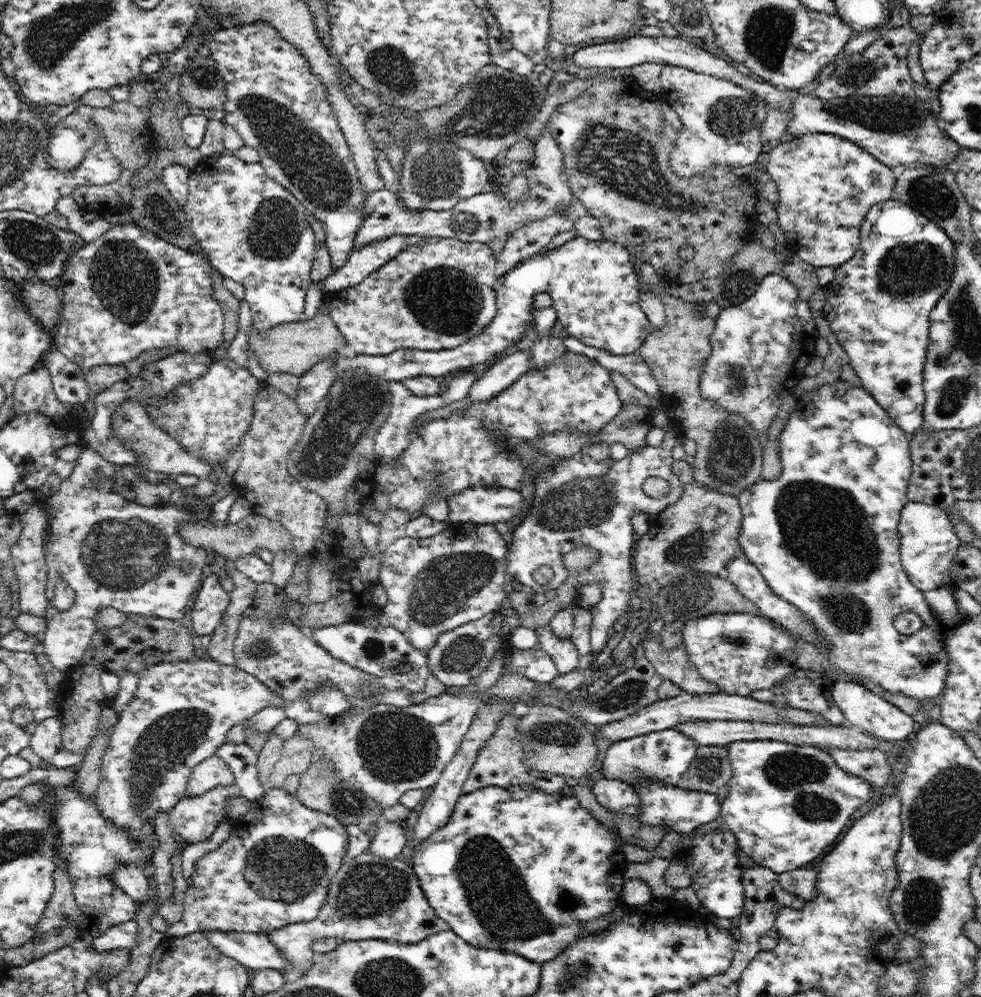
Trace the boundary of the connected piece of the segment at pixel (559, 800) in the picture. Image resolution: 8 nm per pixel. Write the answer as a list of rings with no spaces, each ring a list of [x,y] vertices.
[[[528,784],[508,788],[488,786],[474,790],[470,794],[462,793],[446,826],[438,828],[430,838],[420,842],[414,848],[414,855],[408,860],[414,867],[418,883],[422,887],[430,907],[436,912],[438,918],[448,923],[450,929],[462,940],[476,947],[518,954],[532,962],[543,965],[557,954],[564,952],[573,942],[592,934],[583,931],[584,924],[588,920],[606,916],[613,913],[616,908],[625,906],[621,893],[624,884],[624,868],[626,868],[627,863],[624,855],[622,855],[623,845],[624,842],[618,840],[617,834],[580,806],[578,798],[570,790],[548,794]]]

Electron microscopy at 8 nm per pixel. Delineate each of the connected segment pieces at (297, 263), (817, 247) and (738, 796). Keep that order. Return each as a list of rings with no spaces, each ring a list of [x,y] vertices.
[[[219,155],[213,158],[203,158],[197,165],[189,169],[188,179],[188,200],[187,204],[182,208],[189,220],[192,232],[198,241],[198,246],[208,260],[211,266],[215,267],[223,277],[231,278],[234,282],[241,284],[244,287],[244,300],[251,309],[251,320],[253,321],[254,329],[258,331],[258,335],[266,335],[274,327],[279,325],[288,325],[292,322],[299,322],[305,310],[305,299],[308,290],[310,289],[313,280],[309,277],[311,266],[315,259],[315,252],[318,246],[316,236],[312,231],[312,218],[305,206],[298,199],[286,190],[279,182],[270,178],[264,167],[258,163],[246,163],[240,158],[232,155]]]
[[[808,133],[789,141],[774,144],[769,152],[767,172],[776,183],[779,201],[776,202],[779,228],[786,234],[786,248],[798,254],[800,262],[812,266],[842,266],[848,262],[860,246],[860,231],[868,211],[878,202],[894,198],[896,176],[892,169],[876,160],[867,150],[847,138]]]
[[[738,740],[726,744],[733,769],[730,790],[721,806],[721,818],[736,837],[740,850],[756,865],[776,874],[802,868],[827,848],[832,848],[842,834],[850,816],[863,804],[879,794],[878,788],[864,778],[849,774],[832,760],[832,755],[820,747],[795,745],[779,740]]]

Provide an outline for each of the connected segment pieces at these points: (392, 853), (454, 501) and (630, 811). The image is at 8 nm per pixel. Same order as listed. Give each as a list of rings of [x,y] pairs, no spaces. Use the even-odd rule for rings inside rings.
[[[402,821],[381,823],[377,829],[376,836],[371,841],[368,854],[384,859],[400,857],[407,843],[404,826],[405,823]]]
[[[470,486],[446,503],[451,522],[495,524],[510,522],[520,514],[522,496],[518,489],[503,486]]]
[[[597,775],[595,781],[590,789],[602,807],[612,813],[636,816],[639,820],[640,799],[632,785],[620,780],[607,780]]]

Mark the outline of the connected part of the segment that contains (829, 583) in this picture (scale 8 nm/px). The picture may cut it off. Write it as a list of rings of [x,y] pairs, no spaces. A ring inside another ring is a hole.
[[[836,382],[832,387],[824,387],[818,390],[814,400],[808,402],[805,406],[798,400],[796,409],[790,414],[787,424],[783,429],[778,442],[778,453],[780,453],[780,462],[782,470],[776,476],[776,480],[761,480],[756,484],[752,484],[750,488],[742,490],[738,499],[743,519],[740,529],[740,546],[743,554],[747,559],[760,571],[766,584],[777,594],[782,600],[787,600],[790,604],[805,615],[809,623],[819,636],[824,639],[823,645],[819,646],[821,652],[829,662],[829,670],[831,674],[853,674],[865,678],[884,690],[892,694],[904,694],[910,698],[936,698],[940,697],[946,686],[946,676],[948,676],[948,653],[944,646],[944,641],[933,634],[933,628],[930,626],[932,622],[932,612],[928,603],[925,601],[921,590],[914,586],[910,579],[904,573],[904,568],[900,560],[900,539],[897,528],[900,522],[901,510],[909,501],[907,488],[909,478],[912,472],[911,459],[911,436],[904,433],[890,418],[890,415],[882,408],[876,399],[863,387],[856,388],[844,382]],[[903,612],[915,612],[922,620],[925,627],[920,632],[906,636],[898,631],[898,616]]]

